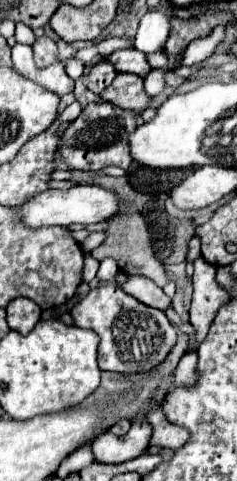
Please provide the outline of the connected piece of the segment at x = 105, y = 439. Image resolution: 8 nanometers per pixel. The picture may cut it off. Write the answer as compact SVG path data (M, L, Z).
M132 421L130 431L124 437L114 437L108 431L92 441L92 455L96 463L118 465L142 455L148 447L152 427L148 421Z

